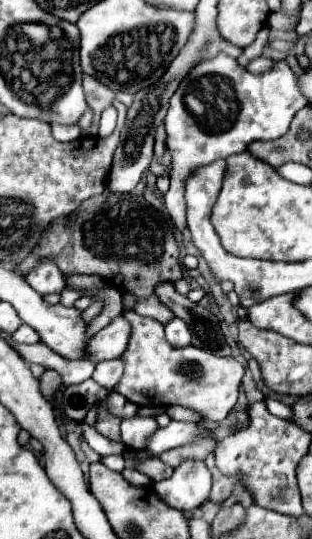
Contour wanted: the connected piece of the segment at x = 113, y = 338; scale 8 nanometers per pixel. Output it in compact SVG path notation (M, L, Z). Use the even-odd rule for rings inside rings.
M123 316L115 318L109 326L105 326L101 332L97 332L95 336L89 338L87 360L97 364L103 360L119 358L119 354L123 354L127 348L129 334L131 334L129 322Z

